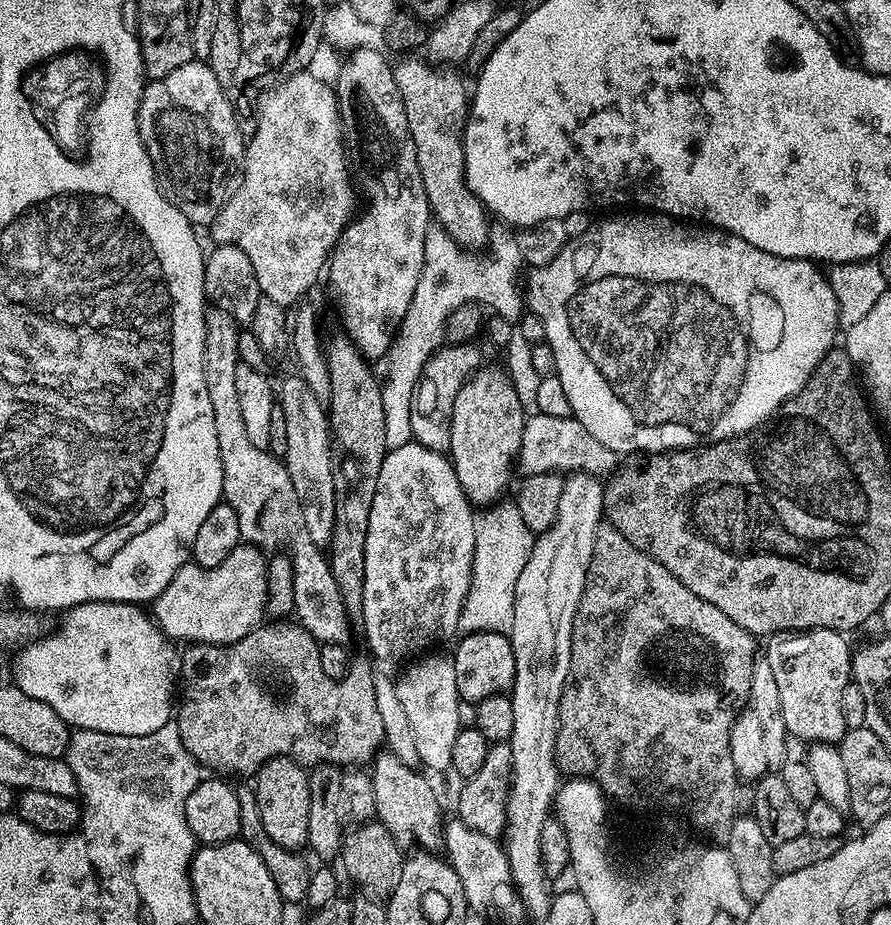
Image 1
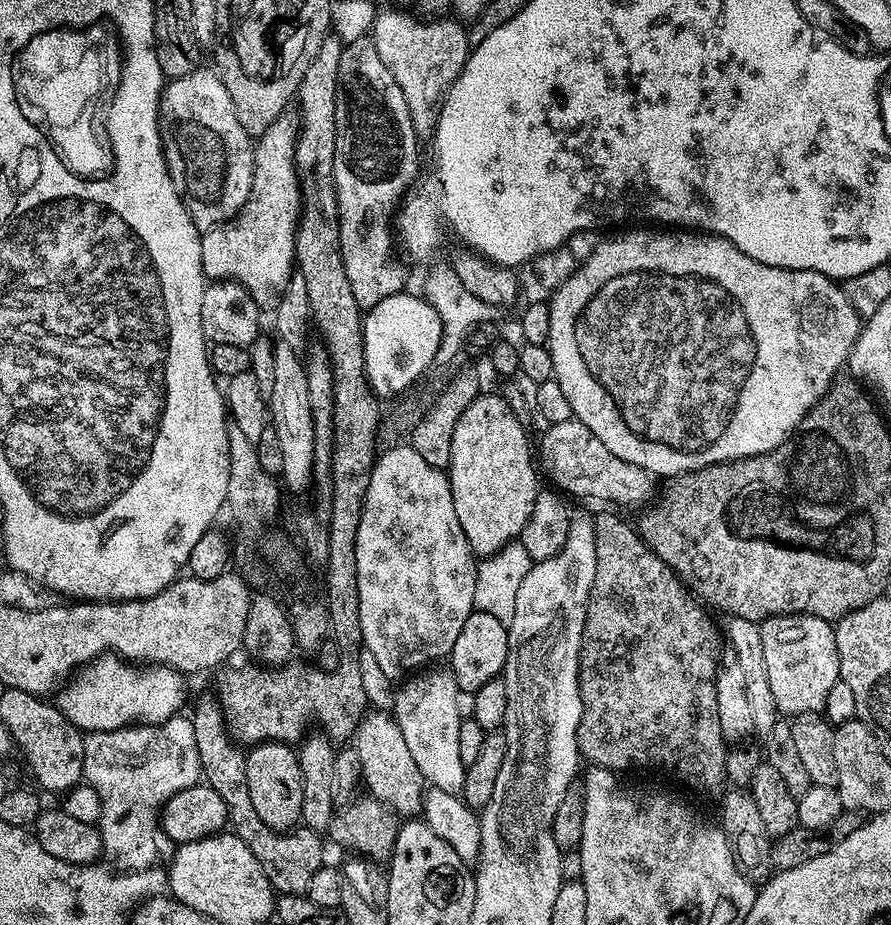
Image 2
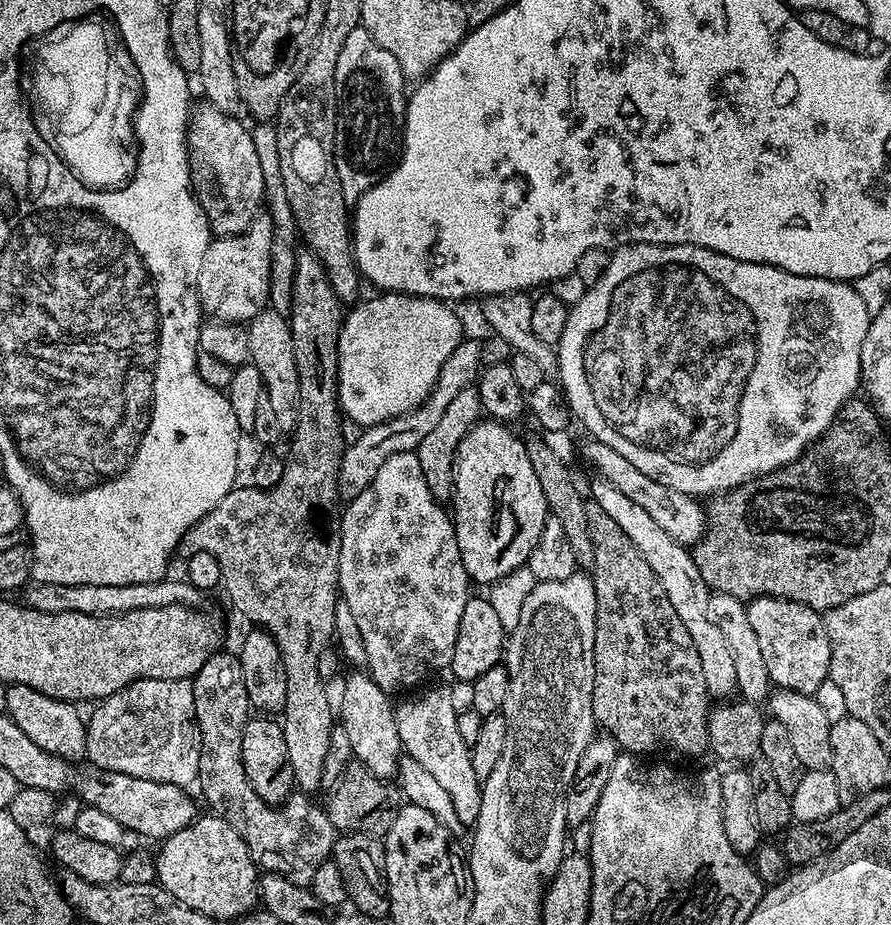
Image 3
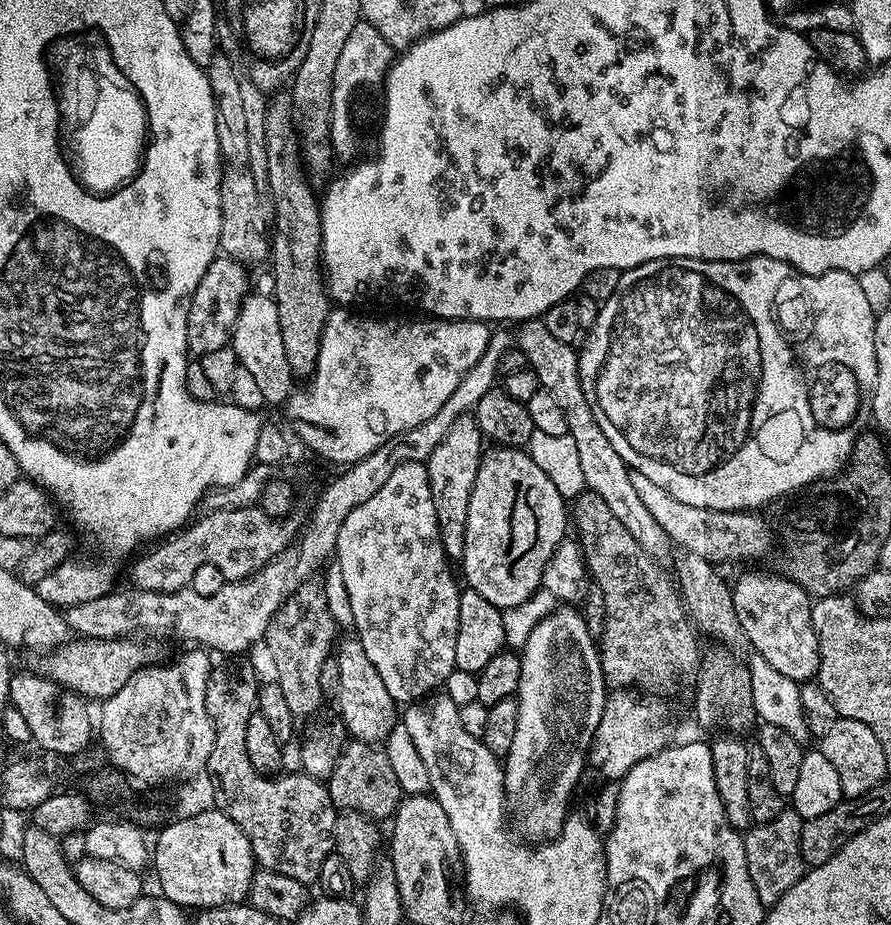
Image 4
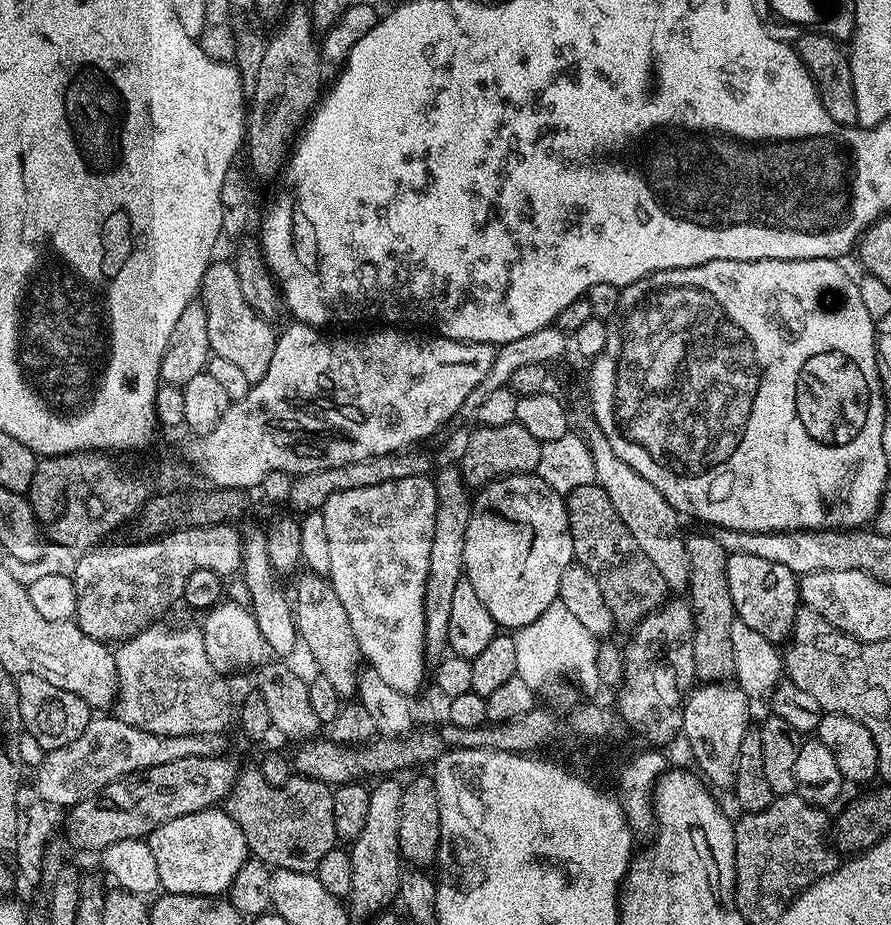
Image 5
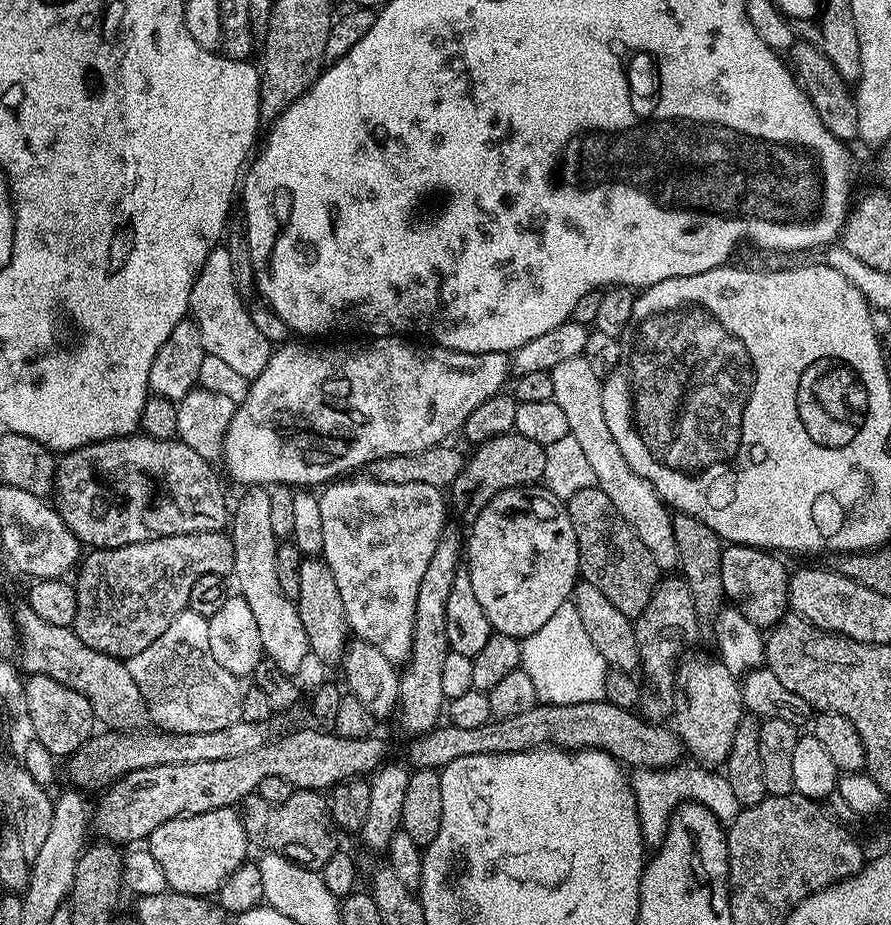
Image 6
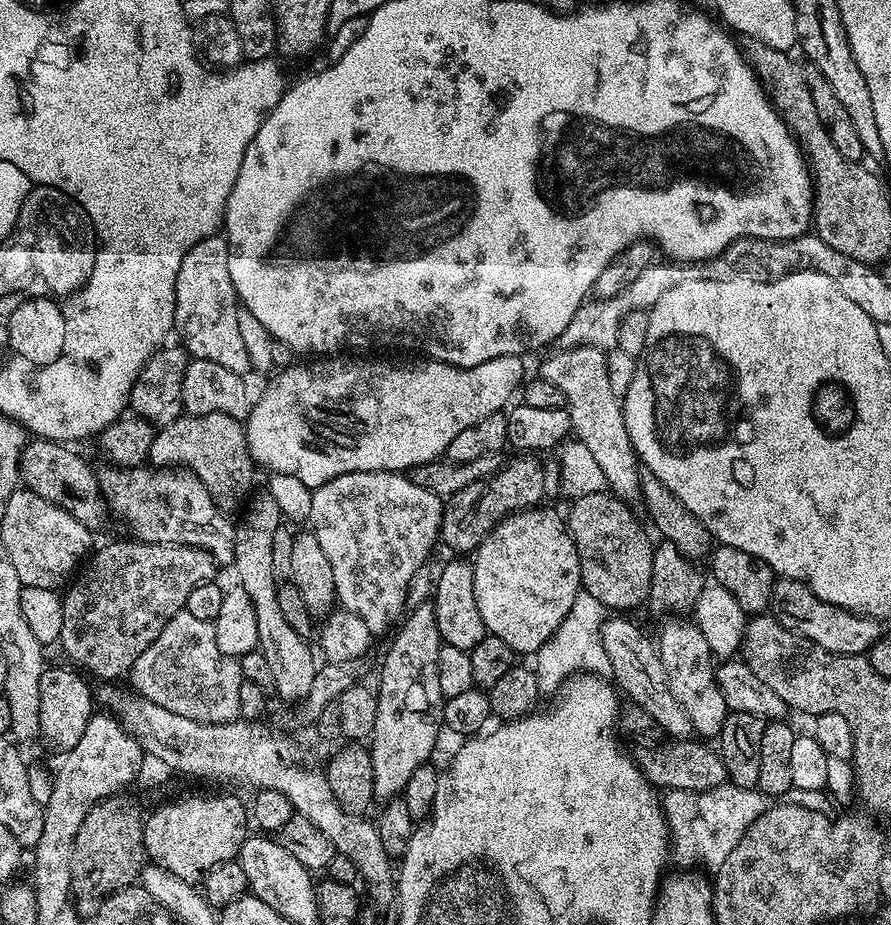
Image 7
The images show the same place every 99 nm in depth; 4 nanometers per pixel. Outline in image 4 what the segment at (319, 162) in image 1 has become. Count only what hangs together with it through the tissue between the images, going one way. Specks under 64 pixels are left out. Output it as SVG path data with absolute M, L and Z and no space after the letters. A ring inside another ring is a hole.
M220 254L210 262L206 274L202 274L202 282L198 282L198 290L194 290L188 311L186 338L189 353L193 357L205 356L229 343L240 307L244 305L244 298L250 292L248 272L249 269L240 261Z

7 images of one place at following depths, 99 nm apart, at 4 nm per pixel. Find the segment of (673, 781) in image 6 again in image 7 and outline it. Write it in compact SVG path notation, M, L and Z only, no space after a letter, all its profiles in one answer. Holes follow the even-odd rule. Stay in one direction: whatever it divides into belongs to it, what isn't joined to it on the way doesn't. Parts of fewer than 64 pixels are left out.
M725 782L706 791L669 789L663 795L661 804L667 819L675 863L677 860L677 865L682 868L704 864L710 870L715 870L720 868L730 851L738 846L746 830L765 811L768 800L759 789Z

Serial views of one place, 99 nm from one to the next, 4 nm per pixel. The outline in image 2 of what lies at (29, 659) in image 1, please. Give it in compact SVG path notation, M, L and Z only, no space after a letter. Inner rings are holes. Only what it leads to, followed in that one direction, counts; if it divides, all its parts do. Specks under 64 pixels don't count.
M105 654L79 669L74 678L55 693L54 703L64 717L85 734L109 732L135 724L160 724L183 709L180 707L188 696L184 680L174 668L133 666L115 654Z

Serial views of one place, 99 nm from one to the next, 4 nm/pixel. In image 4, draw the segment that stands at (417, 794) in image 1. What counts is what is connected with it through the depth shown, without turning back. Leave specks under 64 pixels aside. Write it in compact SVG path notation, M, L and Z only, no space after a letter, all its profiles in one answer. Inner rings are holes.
M358 638L344 640L335 645L334 655L338 662L338 682L340 695L338 715L344 721L346 730L352 740L360 740L363 744L379 745L387 740L389 733L398 720L398 705L390 698L378 670L370 663L366 650L362 650L362 642Z

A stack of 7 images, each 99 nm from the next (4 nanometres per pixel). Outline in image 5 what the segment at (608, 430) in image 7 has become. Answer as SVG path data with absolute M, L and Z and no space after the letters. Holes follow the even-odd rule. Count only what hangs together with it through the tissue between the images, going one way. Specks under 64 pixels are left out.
M607 442L603 443L601 448L602 450L597 449L594 454L595 483L604 488L606 494L610 494L610 502L614 502L614 510L618 510L618 518L626 522L626 528L630 530L630 534L634 534L634 542L638 542L638 546L642 546L642 550L646 553L646 558L654 562L654 567L658 569L658 574L662 574L669 593L687 593L691 582L691 564L686 533L684 534L680 529L681 517L676 509L670 506L670 502L662 498L658 489L650 486L650 482L646 482L642 474L626 466L626 462L622 462L622 458L614 454L613 448Z

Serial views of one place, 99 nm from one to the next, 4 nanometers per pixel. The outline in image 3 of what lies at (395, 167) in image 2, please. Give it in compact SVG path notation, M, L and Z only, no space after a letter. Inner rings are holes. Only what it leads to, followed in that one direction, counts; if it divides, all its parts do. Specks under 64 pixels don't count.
M363 26L350 30L350 35L346 37L346 46L342 46L342 54L338 58L338 66L334 69L334 94L336 95L336 133L334 134L334 162L338 170L338 178L342 182L342 194L349 202L355 202L360 199L362 194L366 194L389 171L390 161L393 159L394 153L397 151L398 145L402 140L402 129L404 126L404 105L406 103L406 88L404 92L404 84L406 85L406 77L404 71L398 66L398 58L394 58L394 54L390 54L390 50L382 50L382 46L378 46L378 42L374 42L374 38L368 33Z

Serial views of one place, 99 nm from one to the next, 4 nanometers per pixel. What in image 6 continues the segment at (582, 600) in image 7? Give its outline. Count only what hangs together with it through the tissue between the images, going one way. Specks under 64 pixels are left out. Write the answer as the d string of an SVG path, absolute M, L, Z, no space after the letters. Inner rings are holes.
M571 602L558 606L542 630L534 630L534 634L520 640L520 668L530 674L530 682L534 682L536 698L541 704L603 700L610 671L602 654L598 654L598 646L594 646L590 634L586 634L576 605Z

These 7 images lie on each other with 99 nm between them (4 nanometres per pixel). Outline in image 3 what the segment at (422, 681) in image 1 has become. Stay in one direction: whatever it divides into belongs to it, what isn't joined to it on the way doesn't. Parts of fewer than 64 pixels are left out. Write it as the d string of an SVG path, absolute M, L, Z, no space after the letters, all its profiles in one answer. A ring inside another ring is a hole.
M442 686L433 692L424 692L421 696L409 695L395 705L398 722L398 738L400 747L407 755L414 758L440 783L442 790L450 794L451 813L461 825L475 825L480 814L480 789L482 781L474 774L470 746L462 742L462 734L458 734L458 718L454 706L450 706L450 687Z

